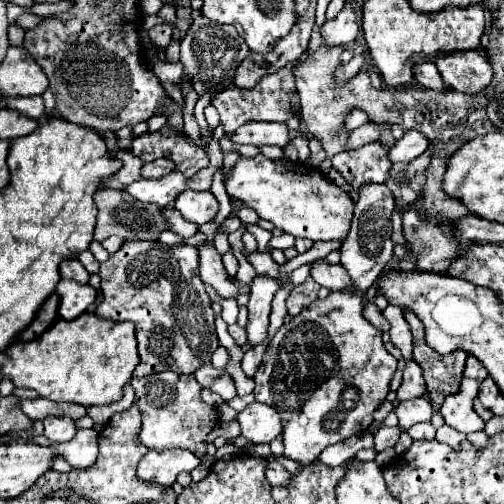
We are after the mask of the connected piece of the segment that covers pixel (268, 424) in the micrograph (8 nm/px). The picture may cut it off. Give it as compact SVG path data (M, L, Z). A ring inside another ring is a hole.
M253 402L243 412L239 412L237 422L241 424L243 436L253 444L269 444L283 434L281 416L275 408L267 404Z

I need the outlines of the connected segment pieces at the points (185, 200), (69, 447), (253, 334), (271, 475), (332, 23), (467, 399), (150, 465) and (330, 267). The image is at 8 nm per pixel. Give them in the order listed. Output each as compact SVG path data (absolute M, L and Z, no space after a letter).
M185 190L177 196L175 208L181 212L181 216L197 226L203 226L211 222L217 214L217 198L211 192L193 192Z
M77 430L75 438L71 442L65 444L53 444L49 442L45 436L33 438L33 442L41 442L41 444L49 444L49 446L57 446L57 450L61 450L63 458L77 470L87 470L89 466L93 466L97 462L99 456L99 448L97 448L97 432L95 430Z
M255 276L249 292L249 322L247 322L247 338L255 346L267 336L269 314L271 314L271 300L279 290L279 280L269 276Z
M267 458L267 468L265 468L265 476L271 482L271 486L287 486L291 474L283 468L283 464L279 464L275 458Z
M345 2L343 10L333 20L327 20L321 26L323 44L329 46L329 48L353 42L357 38L357 32L359 32L357 16L355 16L355 12L353 12L353 8L351 8L349 2Z
M463 378L461 390L455 396L445 398L441 406L441 414L445 418L445 424L459 430L459 432L477 432L483 430L485 422L479 418L479 414L473 410L473 400L479 392L479 380Z
M183 448L173 450L149 450L139 466L137 478L145 482L155 482L161 486L173 486L179 472L191 472L199 466L199 458Z
M323 258L311 264L311 278L319 286L327 286L329 290L345 290L351 284L351 278L341 264L329 264Z

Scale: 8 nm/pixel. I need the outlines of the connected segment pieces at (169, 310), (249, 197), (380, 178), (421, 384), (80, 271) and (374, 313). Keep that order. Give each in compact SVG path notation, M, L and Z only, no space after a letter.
M125 242L123 248L115 254L109 256L107 262L101 264L101 270L99 270L99 276L101 276L101 292L103 292L103 302L97 306L97 316L101 318L111 318L111 320L131 320L135 324L135 332L137 332L137 342L139 342L139 366L135 368L135 374L133 376L149 376L149 374L157 374L157 372L165 372L165 370L171 370L171 372L177 372L177 374L193 374L193 370L201 368L203 364L209 364L211 362L211 354L217 350L219 346L219 340L217 340L217 334L215 334L215 312L211 308L211 298L207 296L205 292L205 284L201 282L201 278L197 278L197 248L195 246L187 246L187 244L179 244L179 246L167 246L167 244L161 244L161 242Z
M263 154L253 158L239 156L227 174L225 190L235 200L253 208L259 218L273 222L275 228L281 228L291 236L309 240L345 240L349 234L355 202L315 166L291 160L269 160Z
M377 140L351 152L335 154L331 158L331 164L353 188L359 190L369 182L383 184L389 178L391 162L387 158L387 152L389 148Z
M409 360L405 364L405 370L403 370L403 382L397 390L397 398L409 400L409 398L425 396L425 394L427 394L427 388L425 388L425 380L421 376L421 368L417 366L417 362Z
M77 258L63 260L59 264L59 274L61 274L61 278L73 278L79 284L87 284L89 282L89 272L83 268L83 264Z
M373 302L365 304L365 308L363 308L363 316L365 316L375 328L379 328L379 330L383 330L383 332L387 332L387 330L391 328L389 322L385 320L385 316L379 312L379 308L377 308Z

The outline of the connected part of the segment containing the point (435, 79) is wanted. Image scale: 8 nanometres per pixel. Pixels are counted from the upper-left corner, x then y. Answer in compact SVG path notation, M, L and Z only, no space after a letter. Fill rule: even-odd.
M423 62L413 66L413 76L415 80L423 86L423 88L431 88L431 90L445 90L445 84L441 80L441 74L437 70L437 66L433 62Z

